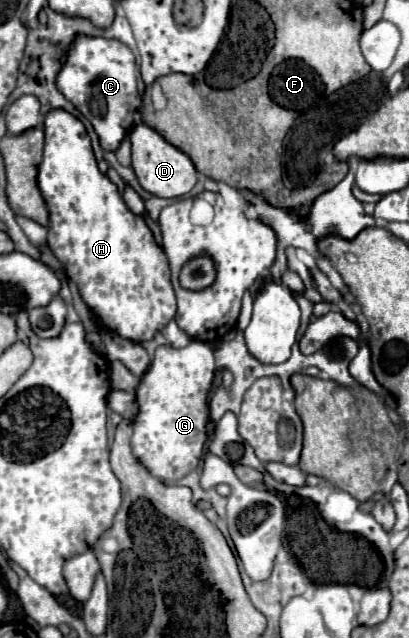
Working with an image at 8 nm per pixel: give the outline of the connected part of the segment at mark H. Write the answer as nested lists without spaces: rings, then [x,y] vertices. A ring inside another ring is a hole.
[[[51,109],[45,119],[45,153],[38,167],[37,183],[49,209],[47,245],[61,261],[65,275],[77,285],[81,299],[93,317],[109,331],[135,343],[151,341],[173,317],[177,309],[171,269],[165,251],[155,241],[153,231],[141,215],[131,213],[117,187],[97,167],[89,135],[83,123],[63,109]]]

